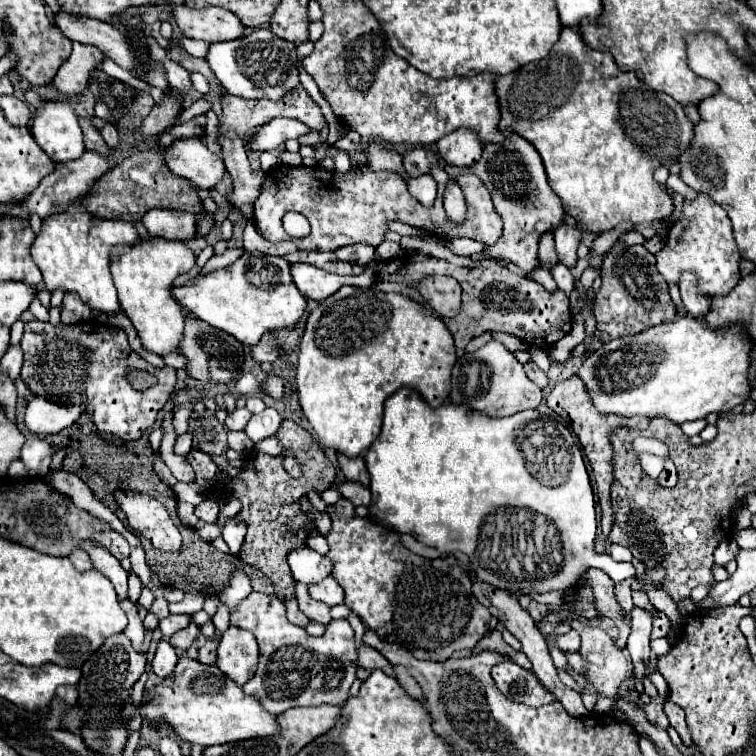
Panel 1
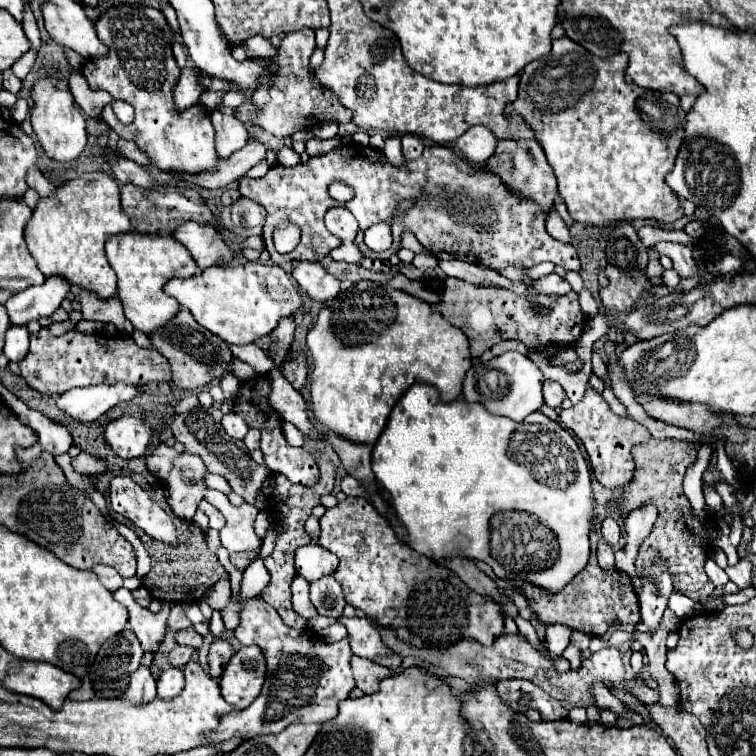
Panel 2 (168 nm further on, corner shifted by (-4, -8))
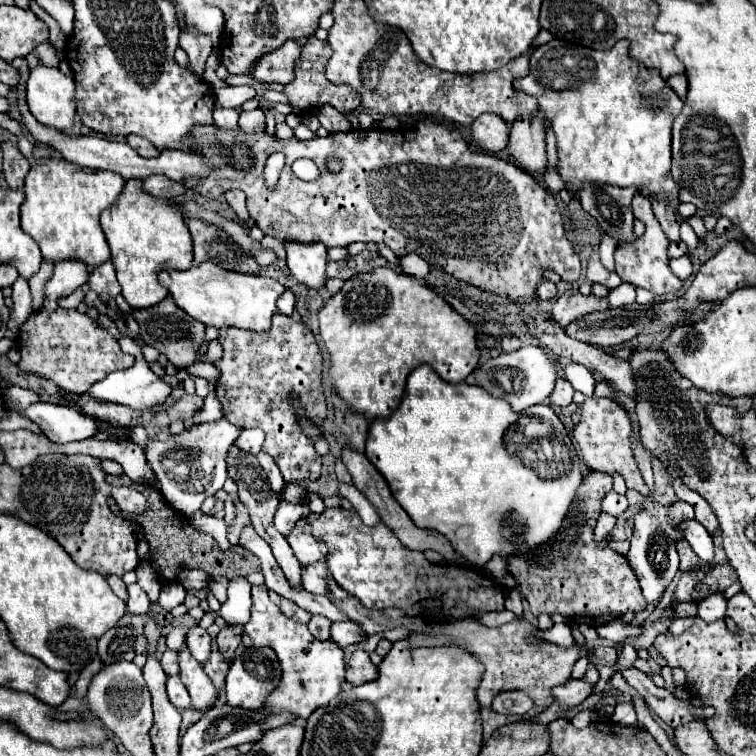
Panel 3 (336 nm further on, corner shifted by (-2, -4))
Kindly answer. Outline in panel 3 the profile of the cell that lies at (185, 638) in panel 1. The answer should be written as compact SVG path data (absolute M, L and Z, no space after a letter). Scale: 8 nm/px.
M166 651L160 659L160 665L166 675L178 675L178 653L176 651Z

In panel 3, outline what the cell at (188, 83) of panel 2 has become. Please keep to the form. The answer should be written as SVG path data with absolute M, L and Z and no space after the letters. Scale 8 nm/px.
M184 25L182 33L180 33L180 47L190 57L190 67L188 69L194 75L202 77L206 57L212 53L212 41L208 41L208 37L204 37L202 33L192 33L192 29L188 29L188 25Z

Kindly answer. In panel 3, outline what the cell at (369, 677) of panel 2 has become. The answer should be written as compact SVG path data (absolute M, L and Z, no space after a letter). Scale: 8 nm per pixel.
M358 649L354 653L350 653L346 657L346 681L350 681L352 685L362 685L368 681L374 681L378 677L378 669L376 665L370 661L368 653Z

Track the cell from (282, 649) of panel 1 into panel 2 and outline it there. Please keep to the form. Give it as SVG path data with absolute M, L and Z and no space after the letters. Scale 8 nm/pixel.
M260 597L242 601L240 623L234 629L234 635L242 645L258 645L262 649L264 659L266 659L266 681L264 681L260 695L252 701L252 705L242 709L242 713L232 713L232 715L226 715L220 719L218 731L214 735L210 735L212 741L226 741L226 739L238 737L238 735L244 739L252 739L254 735L280 733L290 723L326 723L338 715L338 703L348 699L350 691L356 687L356 681L354 681L352 669L350 669L352 649L350 649L348 637L344 637L342 641L336 641L336 643L326 643L310 629L300 629L300 631L292 629L292 627L284 625L278 611Z

